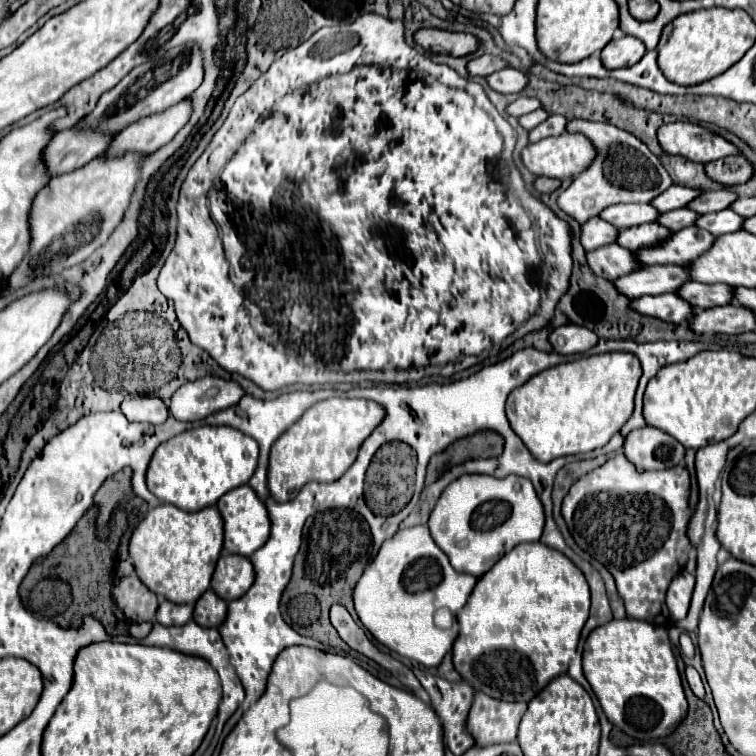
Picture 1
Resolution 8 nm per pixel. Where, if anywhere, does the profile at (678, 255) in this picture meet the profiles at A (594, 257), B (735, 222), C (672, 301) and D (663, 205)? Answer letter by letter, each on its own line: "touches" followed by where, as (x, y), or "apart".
A: touches (638, 260)
B: touches (705, 230)
C: apart
D: apart

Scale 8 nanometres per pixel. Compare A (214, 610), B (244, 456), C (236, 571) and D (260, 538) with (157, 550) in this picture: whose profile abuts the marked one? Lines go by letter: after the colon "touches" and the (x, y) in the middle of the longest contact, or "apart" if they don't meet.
A: touches (202, 594)
B: touches (187, 510)
C: touches (215, 569)
D: touches (222, 526)

